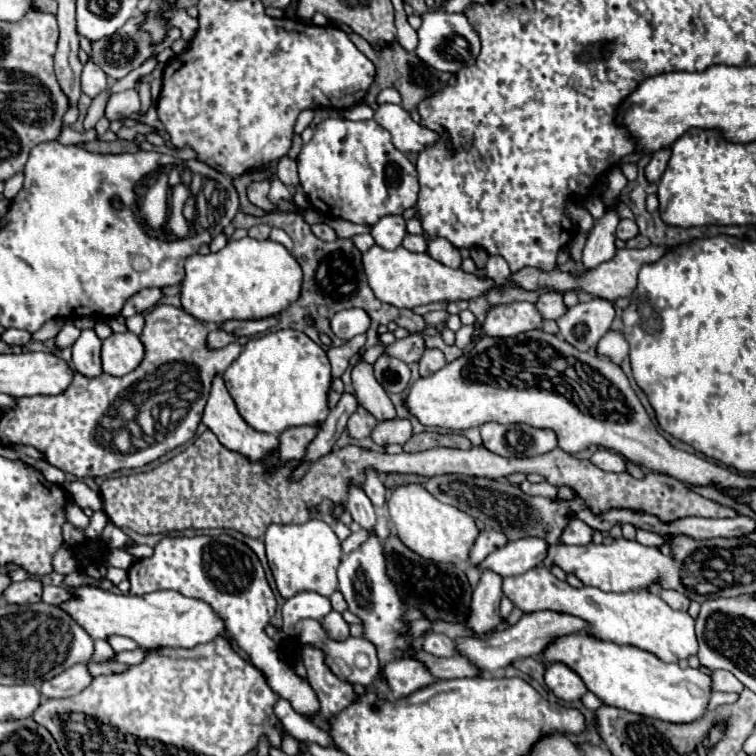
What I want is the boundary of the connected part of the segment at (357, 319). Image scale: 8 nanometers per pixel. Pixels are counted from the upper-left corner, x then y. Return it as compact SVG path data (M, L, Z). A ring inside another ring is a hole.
M363 309L339 311L331 319L333 333L343 341L349 341L359 333L367 333L369 327L371 327L371 317Z

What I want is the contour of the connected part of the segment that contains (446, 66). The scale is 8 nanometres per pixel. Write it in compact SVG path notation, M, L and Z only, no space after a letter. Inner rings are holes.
M427 11L423 13L423 25L417 31L417 35L419 35L417 55L439 71L457 73L465 65L473 65L481 49L481 39L463 13L449 15L447 11Z

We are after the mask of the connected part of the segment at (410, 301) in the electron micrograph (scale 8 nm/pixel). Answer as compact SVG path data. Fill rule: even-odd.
M373 245L361 257L369 287L373 289L375 297L383 303L395 305L399 309L413 309L419 305L427 305L433 301L459 301L459 299L473 299L489 289L493 289L491 279L479 279L477 275L469 275L461 269L451 269L441 265L439 261L431 259L427 253L411 253L405 247L397 247L387 251L379 245Z

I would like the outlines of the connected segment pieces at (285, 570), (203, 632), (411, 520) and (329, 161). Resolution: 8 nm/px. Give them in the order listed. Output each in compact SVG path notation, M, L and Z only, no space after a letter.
M311 519L303 525L271 525L263 541L265 541L267 559L275 577L277 591L285 599L301 591L315 591L325 597L337 591L337 567L341 561L341 541L325 521Z
M71 587L71 599L59 607L69 613L93 639L123 635L133 639L141 649L155 647L195 647L225 633L225 623L199 599L183 597L177 591L153 591L145 595L111 593L101 587Z
M403 485L393 489L387 507L389 519L399 539L411 551L435 563L469 563L469 551L479 537L479 529L471 515L459 511L457 507L439 503L431 493L423 489L423 485Z
M329 117L315 127L315 133L307 145L303 145L299 157L299 179L301 189L309 197L311 205L325 217L339 217L359 225L375 225L387 215L401 215L405 209L417 203L419 183L415 165L393 147L389 133L371 121L347 121L341 117Z

